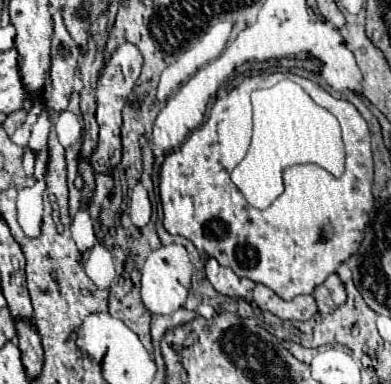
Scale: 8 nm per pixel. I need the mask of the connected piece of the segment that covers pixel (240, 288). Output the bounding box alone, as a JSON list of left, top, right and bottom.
[205,257,255,297]

